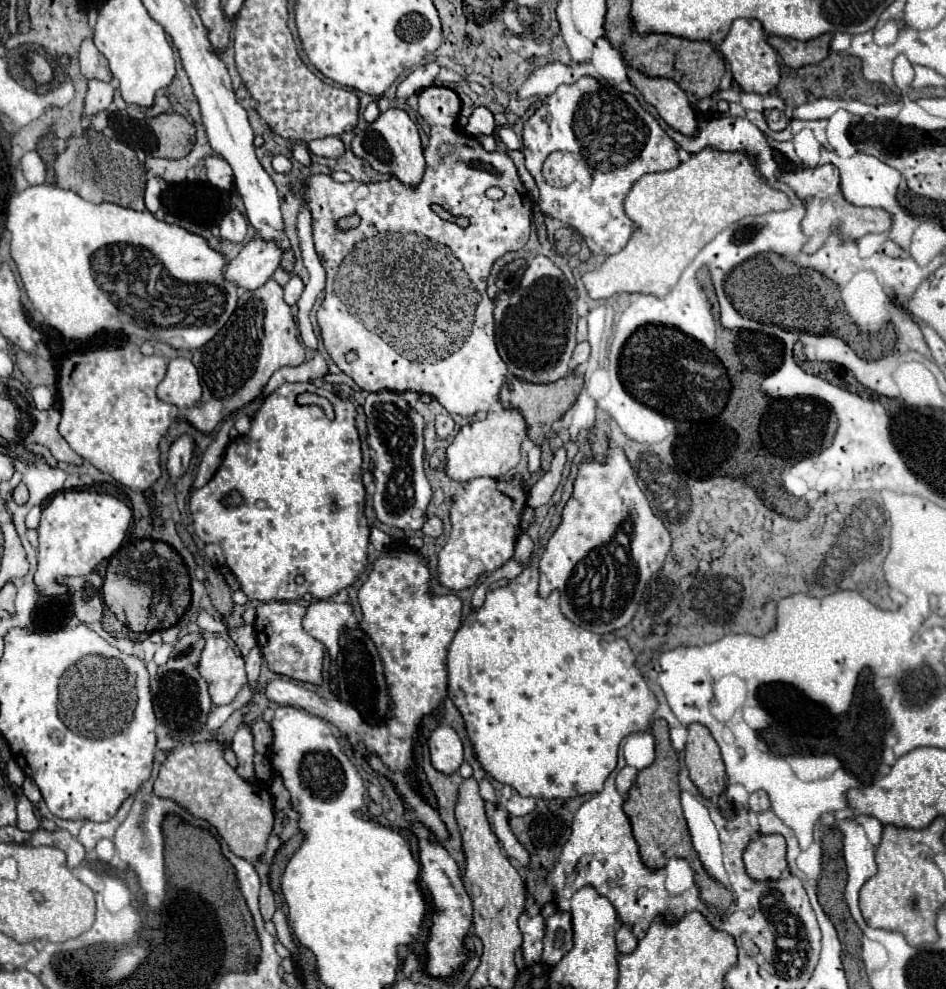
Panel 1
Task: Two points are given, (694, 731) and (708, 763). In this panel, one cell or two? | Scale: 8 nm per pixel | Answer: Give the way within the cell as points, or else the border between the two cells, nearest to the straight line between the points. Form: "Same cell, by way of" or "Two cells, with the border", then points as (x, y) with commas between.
Same cell, by way of (705, 760)

